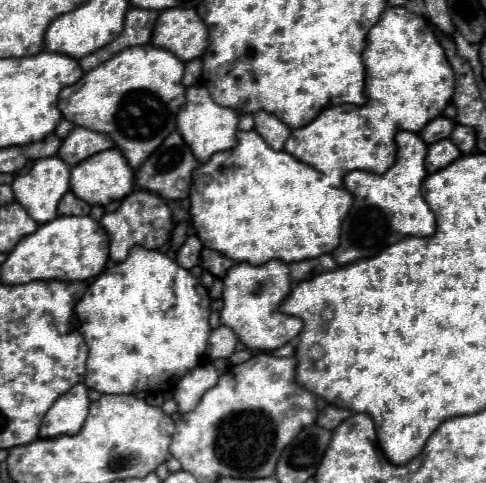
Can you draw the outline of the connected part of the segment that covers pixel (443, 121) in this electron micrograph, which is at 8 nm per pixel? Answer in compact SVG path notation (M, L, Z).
M436 117L436 119L432 119L418 135L424 139L424 143L430 145L430 143L436 143L436 141L440 141L440 139L450 137L452 129L454 129L454 121L450 121L450 119L446 119L446 117Z

